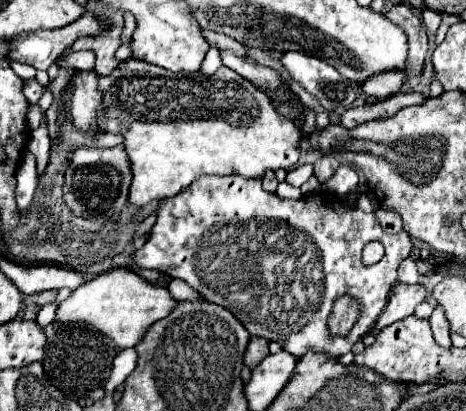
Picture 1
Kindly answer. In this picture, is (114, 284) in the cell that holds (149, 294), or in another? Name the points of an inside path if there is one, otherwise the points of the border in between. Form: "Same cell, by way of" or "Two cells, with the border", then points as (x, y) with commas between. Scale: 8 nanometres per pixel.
Same cell, by way of (132, 287)

